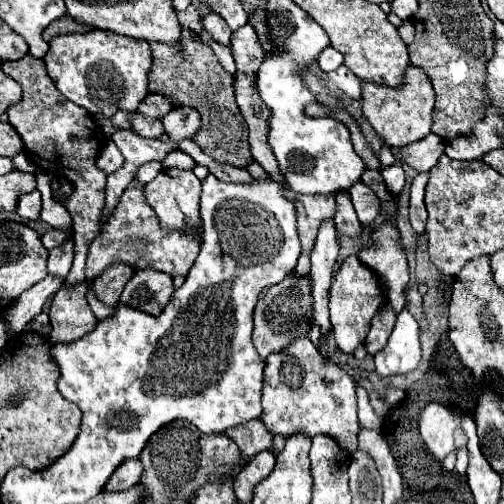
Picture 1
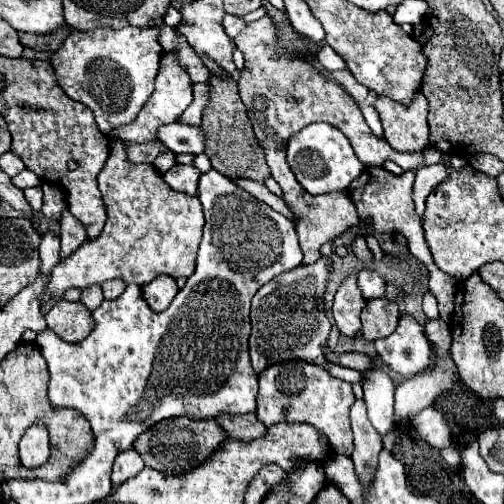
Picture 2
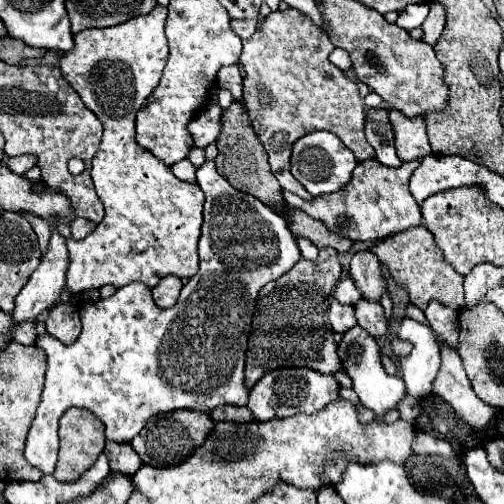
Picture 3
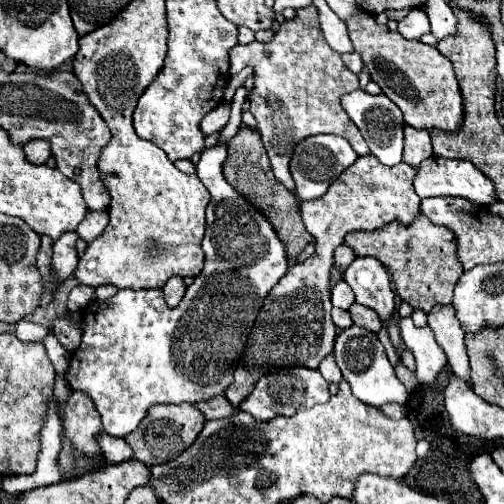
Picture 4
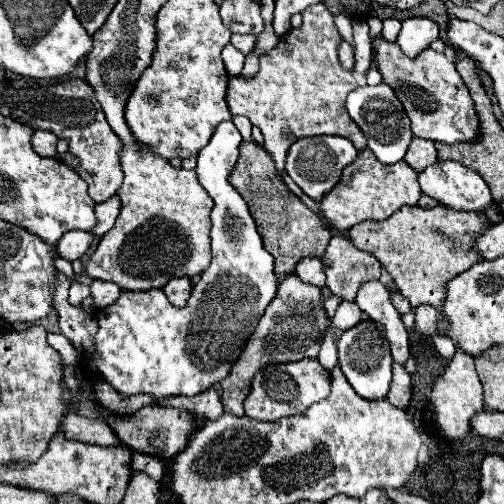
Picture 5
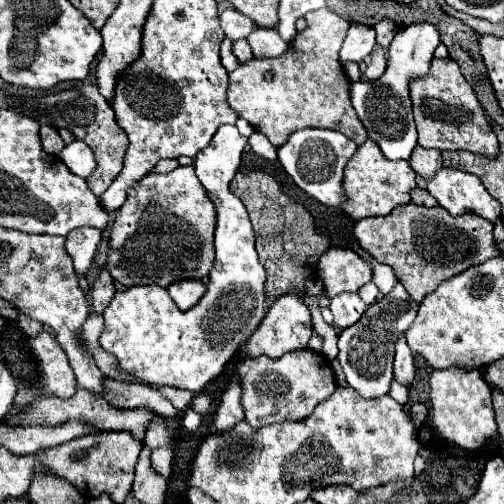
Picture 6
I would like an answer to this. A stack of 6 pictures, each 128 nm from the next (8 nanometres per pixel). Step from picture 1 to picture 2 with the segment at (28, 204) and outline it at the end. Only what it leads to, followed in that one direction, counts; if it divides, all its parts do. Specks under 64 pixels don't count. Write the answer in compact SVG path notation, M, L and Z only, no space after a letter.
M34 186L34 188L24 188L24 196L28 200L28 204L38 212L42 208L42 188Z

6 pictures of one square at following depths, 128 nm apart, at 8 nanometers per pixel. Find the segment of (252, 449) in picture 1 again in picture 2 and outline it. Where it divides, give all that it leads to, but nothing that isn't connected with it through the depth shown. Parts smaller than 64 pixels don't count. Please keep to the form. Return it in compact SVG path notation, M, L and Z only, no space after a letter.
M256 414L222 416L222 418L218 418L218 424L224 428L224 432L228 436L238 438L242 442L252 442L266 434L266 426L256 418Z

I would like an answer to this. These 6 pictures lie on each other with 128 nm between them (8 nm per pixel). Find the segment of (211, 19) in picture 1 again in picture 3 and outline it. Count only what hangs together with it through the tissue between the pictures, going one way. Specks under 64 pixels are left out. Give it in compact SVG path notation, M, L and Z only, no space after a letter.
M232 20L232 30L234 30L242 40L248 40L248 38L254 34L256 24L258 24L258 20Z

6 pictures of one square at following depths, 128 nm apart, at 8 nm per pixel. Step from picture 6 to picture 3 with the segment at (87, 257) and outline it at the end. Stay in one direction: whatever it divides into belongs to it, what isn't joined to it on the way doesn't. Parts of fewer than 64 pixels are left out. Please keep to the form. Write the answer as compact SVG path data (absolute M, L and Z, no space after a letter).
M54 230L52 236L50 236L50 244L48 244L46 254L42 254L40 266L34 270L34 274L32 274L30 280L28 280L28 284L26 284L26 286L20 290L20 294L16 296L16 308L14 308L14 312L12 312L12 322L14 322L14 324L34 322L39 336L47 333L44 324L36 322L36 316L38 316L42 310L48 310L48 308L52 308L52 306L58 302L58 296L60 296L62 288L64 288L66 270L68 270L66 240L64 240L64 236L60 236L60 234Z

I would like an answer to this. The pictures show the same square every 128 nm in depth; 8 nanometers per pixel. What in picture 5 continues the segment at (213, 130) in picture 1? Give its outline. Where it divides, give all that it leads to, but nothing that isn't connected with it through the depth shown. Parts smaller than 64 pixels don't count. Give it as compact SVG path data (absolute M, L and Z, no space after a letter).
M252 142L240 144L240 158L230 172L230 184L236 188L236 192L246 200L252 218L258 224L258 232L262 234L264 248L274 256L274 270L278 280L292 274L296 264L306 256L322 256L326 252L326 246L332 238L330 230L324 226L324 222L314 214L298 196L294 196L288 186L284 184L284 178L274 168L274 160L268 156L268 152Z

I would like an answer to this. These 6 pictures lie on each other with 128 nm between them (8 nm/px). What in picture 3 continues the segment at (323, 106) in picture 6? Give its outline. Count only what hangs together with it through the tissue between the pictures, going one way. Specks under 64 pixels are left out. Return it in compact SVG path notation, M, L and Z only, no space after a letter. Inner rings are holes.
M292 8L270 12L262 18L262 26L256 28L254 36L242 42L240 62L246 70L242 100L250 122L268 152L272 174L278 178L280 186L304 200L312 200L312 196L302 184L296 184L296 178L290 174L290 148L306 132L334 132L354 152L358 162L376 156L364 136L364 100L360 98L356 84L330 64L328 54L332 50L334 44L328 40L326 32ZM210 104L198 116L194 116L194 120L190 120L188 132L194 140L194 148L206 148L212 140L216 140L220 134L220 114L222 108L218 104Z

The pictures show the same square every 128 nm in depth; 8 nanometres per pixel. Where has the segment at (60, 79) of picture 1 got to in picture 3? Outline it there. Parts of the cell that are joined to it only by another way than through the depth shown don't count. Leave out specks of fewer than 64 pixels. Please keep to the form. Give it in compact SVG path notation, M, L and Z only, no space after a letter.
M156 6L148 16L136 16L120 26L112 28L90 28L74 34L74 48L64 52L60 58L60 72L68 80L68 84L78 92L84 106L92 110L102 126L104 138L100 150L92 160L92 180L96 192L106 208L104 220L96 226L96 230L84 240L76 242L72 238L66 240L70 252L70 266L66 272L66 288L72 294L82 294L92 288L102 288L112 284L122 288L130 282L142 282L150 288L158 284L160 278L172 274L178 278L190 278L198 272L198 238L202 226L202 204L204 194L198 184L188 184L178 180L164 162L160 162L152 152L142 148L134 140L134 118L144 100L156 88L162 70L168 58L168 42L164 36L168 10L164 6Z

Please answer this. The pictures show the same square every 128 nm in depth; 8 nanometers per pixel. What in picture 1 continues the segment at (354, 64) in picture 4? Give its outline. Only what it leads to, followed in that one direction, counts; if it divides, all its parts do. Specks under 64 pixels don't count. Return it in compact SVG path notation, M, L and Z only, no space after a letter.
M332 46L324 48L320 58L318 58L318 64L324 72L330 72L330 70L336 70L338 66L344 64L344 56L340 56L340 52L336 52Z

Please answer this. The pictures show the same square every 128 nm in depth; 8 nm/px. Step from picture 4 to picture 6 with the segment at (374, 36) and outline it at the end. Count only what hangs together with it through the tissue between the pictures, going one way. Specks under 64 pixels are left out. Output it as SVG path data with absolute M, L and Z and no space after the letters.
M434 58L428 74L420 80L412 80L410 96L420 146L436 150L470 150L476 154L496 156L496 134L492 132L482 104L478 102L472 86L460 74L456 62L450 58Z

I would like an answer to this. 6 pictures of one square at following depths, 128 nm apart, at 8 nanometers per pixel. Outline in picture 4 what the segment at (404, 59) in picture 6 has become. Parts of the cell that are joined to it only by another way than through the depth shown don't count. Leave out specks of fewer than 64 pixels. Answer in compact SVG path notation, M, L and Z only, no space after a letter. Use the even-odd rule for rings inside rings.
M420 8L410 10L408 16L398 22L398 32L408 40L418 40L422 34L428 34L430 22L428 22L426 12L420 10ZM356 90L356 92L350 92L350 94L342 96L342 106L348 112L348 116L352 118L352 122L358 126L358 130L362 132L370 152L384 166L396 166L398 162L402 162L404 120L402 120L400 108L392 100L388 100L384 94L372 96L372 94L366 94L364 90Z

